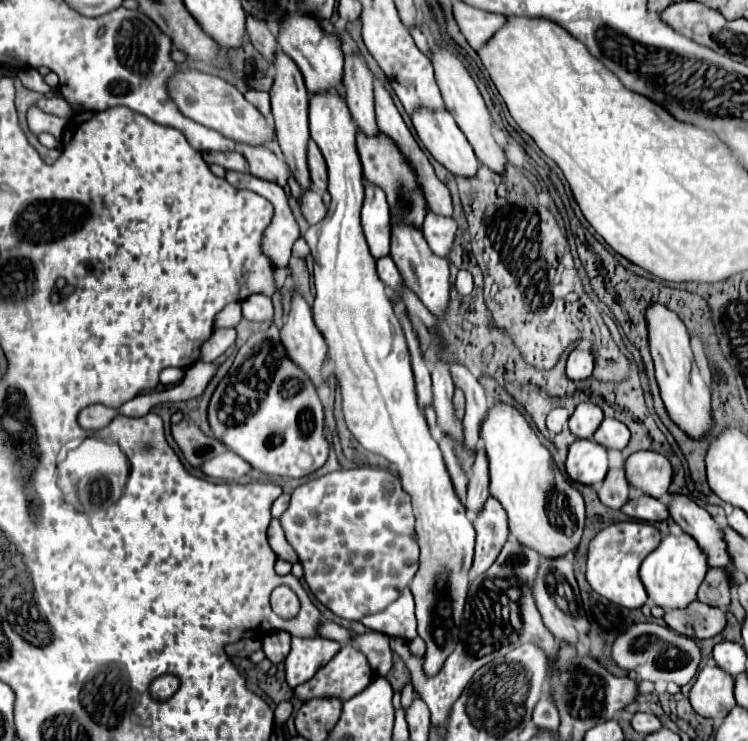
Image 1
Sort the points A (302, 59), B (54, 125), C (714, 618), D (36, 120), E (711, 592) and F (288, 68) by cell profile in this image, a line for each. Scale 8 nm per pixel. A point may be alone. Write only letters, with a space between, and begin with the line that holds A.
A
B D
C
E
F

